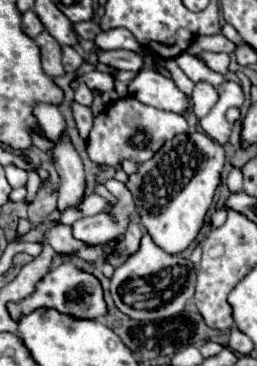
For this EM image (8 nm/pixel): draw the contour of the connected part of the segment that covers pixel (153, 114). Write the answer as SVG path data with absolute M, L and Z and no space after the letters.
M133 96L127 100L117 100L107 106L97 118L87 138L87 152L95 164L119 166L123 158L133 162L149 160L167 140L173 140L177 134L187 132L187 120L181 114L165 112L153 106L145 106Z

